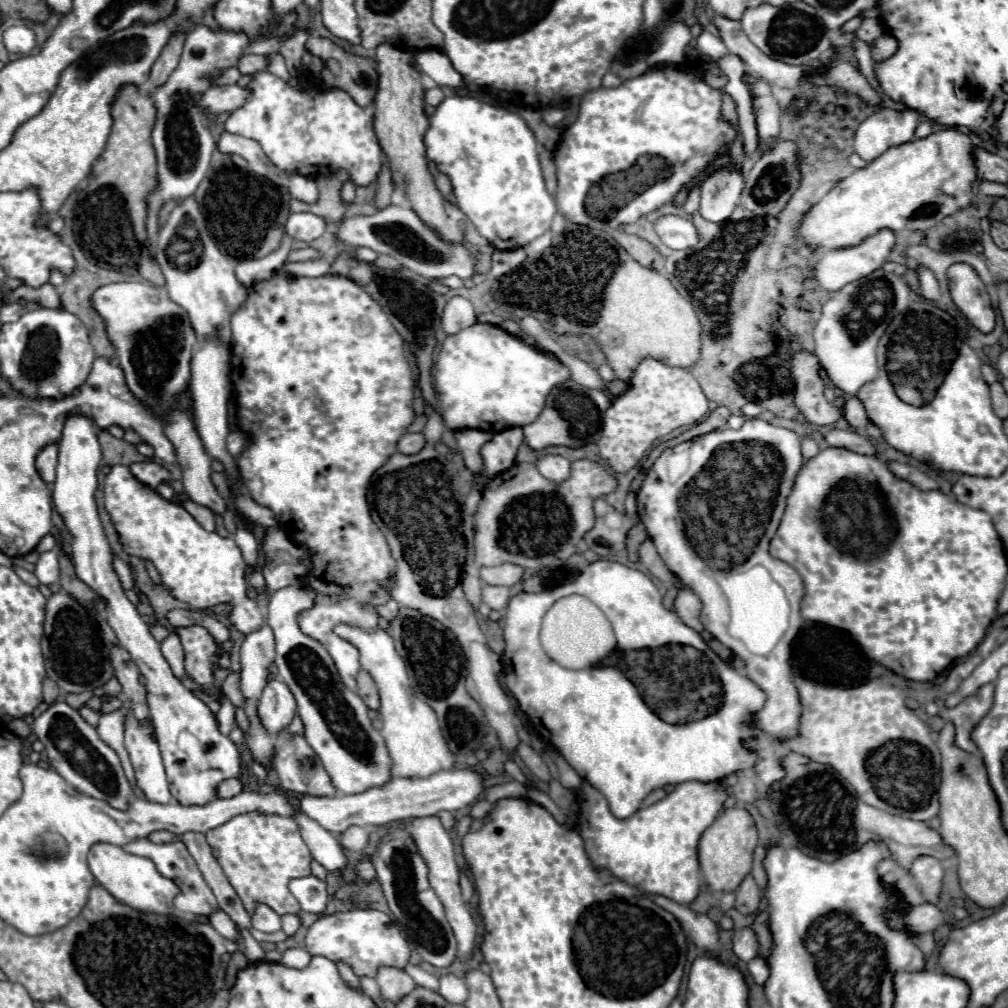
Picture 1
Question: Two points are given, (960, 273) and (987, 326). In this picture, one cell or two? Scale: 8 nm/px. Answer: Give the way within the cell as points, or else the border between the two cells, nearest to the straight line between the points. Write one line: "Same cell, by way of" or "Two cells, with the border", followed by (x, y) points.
Same cell, by way of (962, 302)

